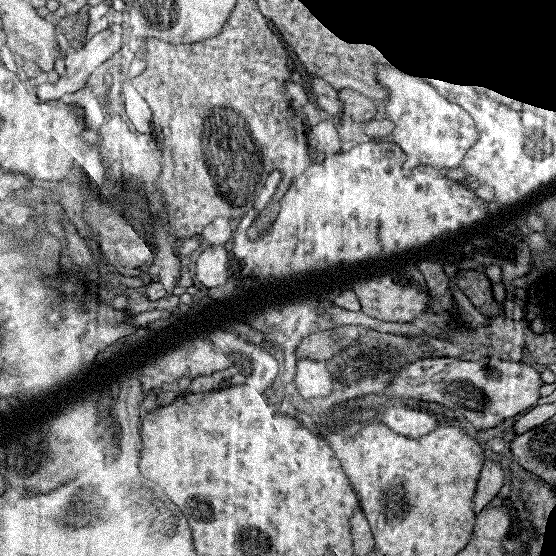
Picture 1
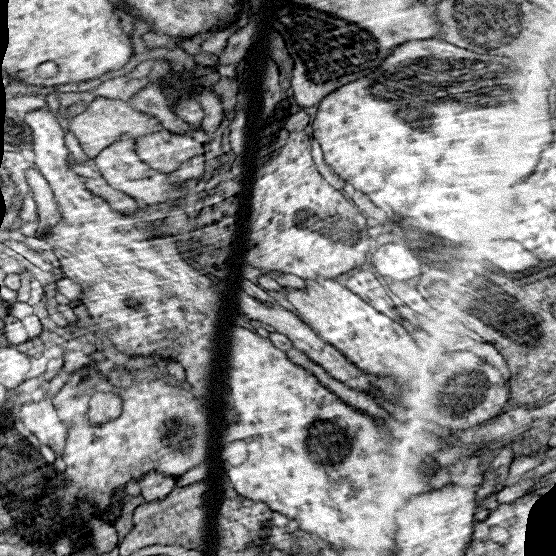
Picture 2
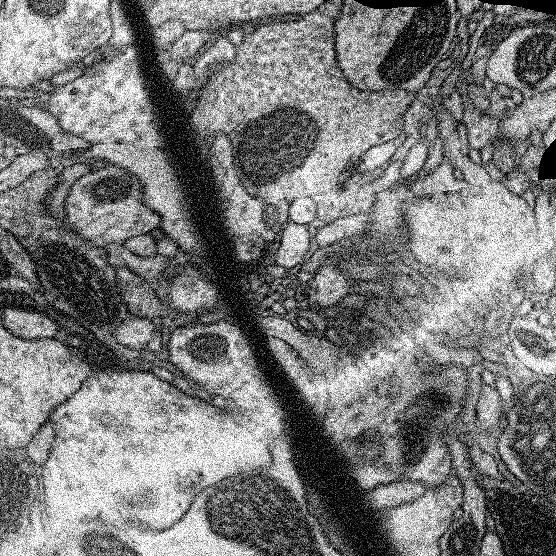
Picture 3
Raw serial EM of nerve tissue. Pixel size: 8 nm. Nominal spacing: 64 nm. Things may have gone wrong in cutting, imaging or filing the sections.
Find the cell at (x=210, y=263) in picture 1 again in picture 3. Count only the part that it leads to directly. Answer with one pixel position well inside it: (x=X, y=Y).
(x=294, y=243)

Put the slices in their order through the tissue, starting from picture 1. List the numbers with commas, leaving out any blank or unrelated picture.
1, 3, 2

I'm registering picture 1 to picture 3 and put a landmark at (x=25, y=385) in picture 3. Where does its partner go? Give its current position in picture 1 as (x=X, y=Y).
(x=390, y=483)

